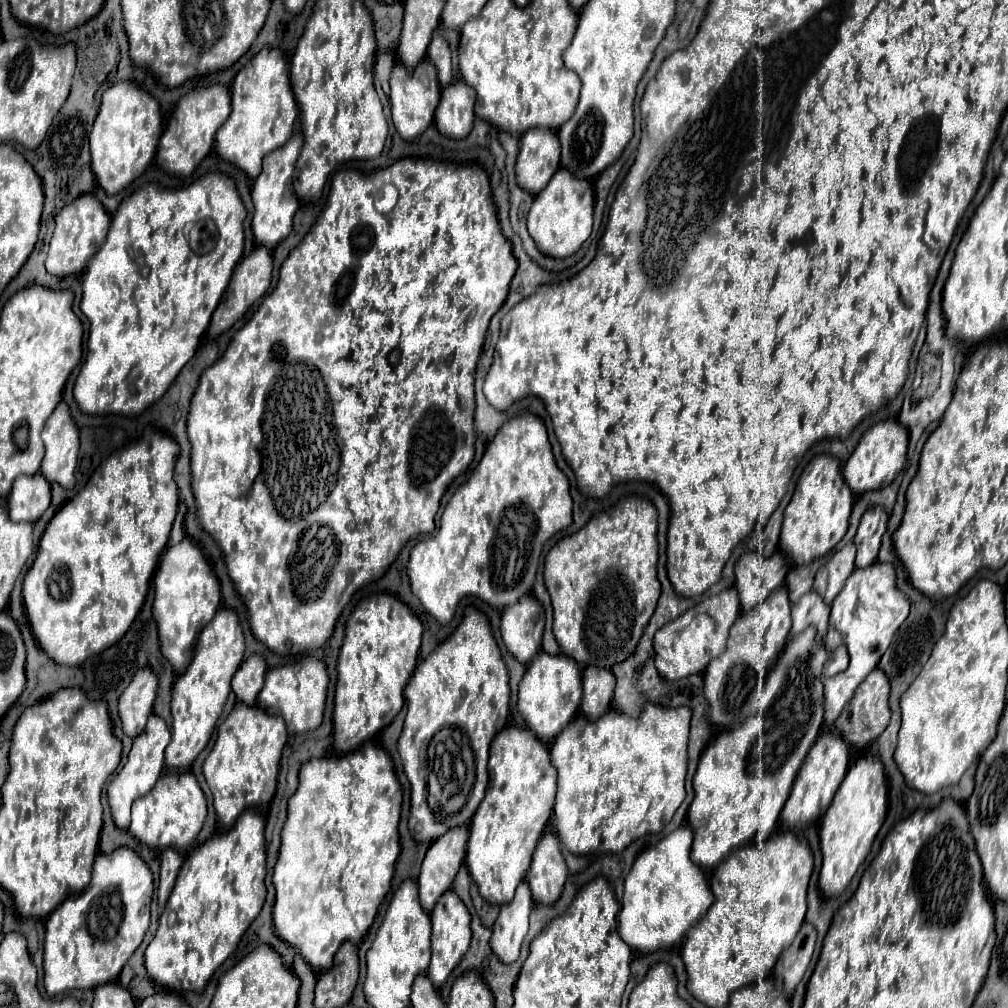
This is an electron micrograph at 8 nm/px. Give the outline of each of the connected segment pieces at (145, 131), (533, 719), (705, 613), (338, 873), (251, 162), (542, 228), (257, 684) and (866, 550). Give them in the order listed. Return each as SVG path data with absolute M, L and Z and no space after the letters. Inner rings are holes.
M117 82L103 92L91 130L91 168L101 188L113 196L139 178L155 156L163 120L157 100L135 82Z
M539 650L527 666L523 680L519 682L519 712L525 718L529 730L543 742L551 742L557 732L577 714L581 702L581 668L565 654L547 654Z
M727 588L719 594L703 600L701 604L687 610L685 614L671 620L669 624L665 624L653 638L657 672L667 682L675 682L675 680L681 680L685 676L703 672L707 668L707 664L725 650L729 630L739 616L739 606L741 604L739 604L737 590Z
M365 742L345 756L313 758L299 770L299 788L289 800L287 822L281 832L279 860L273 874L277 900L273 908L275 932L299 948L313 968L331 968L333 956L343 942L361 942L367 934L381 900L385 898L395 860L399 856L399 818L403 790L385 748Z
M263 48L237 76L231 86L233 112L229 120L217 130L215 148L217 154L247 172L249 178L257 178L263 158L275 148L283 146L297 120L299 108L291 90L289 64L283 50Z
M559 168L553 180L535 196L527 218L529 236L541 254L553 258L573 256L589 238L593 228L593 186L589 180L575 178L567 168Z
M259 654L249 656L233 676L233 692L237 694L237 700L245 704L255 704L263 688L265 674L267 674L265 660Z
M869 506L861 516L861 522L855 534L857 568L867 568L869 564L873 564L873 560L877 560L881 538L887 532L887 522L889 522L889 514L885 512L885 508L877 508L877 506Z

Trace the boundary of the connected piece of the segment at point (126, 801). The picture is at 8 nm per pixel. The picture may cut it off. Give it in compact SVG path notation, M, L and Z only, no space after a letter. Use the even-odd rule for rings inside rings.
M151 714L149 720L147 720L145 730L133 740L133 748L131 748L131 752L127 756L125 766L119 770L119 774L115 776L115 780L107 788L109 806L111 806L111 814L113 814L113 820L115 820L117 828L121 828L121 830L129 828L129 810L131 810L131 804L137 798L143 798L145 794L149 794L153 790L157 778L163 772L163 766L165 766L165 748L167 748L169 742L171 742L171 734L167 730L165 720L159 718L159 716L155 716L155 714Z

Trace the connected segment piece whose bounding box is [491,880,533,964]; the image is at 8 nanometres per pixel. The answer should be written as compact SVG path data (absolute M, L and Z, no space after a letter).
M523 880L515 890L515 898L509 904L501 906L491 934L491 948L501 960L505 960L505 964L517 960L519 956L521 942L529 930L531 908L533 896L527 882Z

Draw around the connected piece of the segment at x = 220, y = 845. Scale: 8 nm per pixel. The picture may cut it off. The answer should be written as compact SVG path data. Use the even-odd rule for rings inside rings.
M245 808L235 826L207 838L183 862L175 888L159 918L153 942L145 950L145 968L149 976L175 992L203 992L213 972L237 948L243 932L251 926L265 902L265 818L253 808Z

